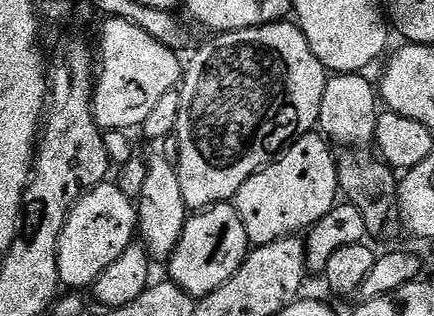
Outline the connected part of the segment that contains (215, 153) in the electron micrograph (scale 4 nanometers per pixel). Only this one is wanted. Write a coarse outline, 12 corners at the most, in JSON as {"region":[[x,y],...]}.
{"region":[[290,20],[214,34],[180,83],[190,212],[318,124],[328,77]]}

